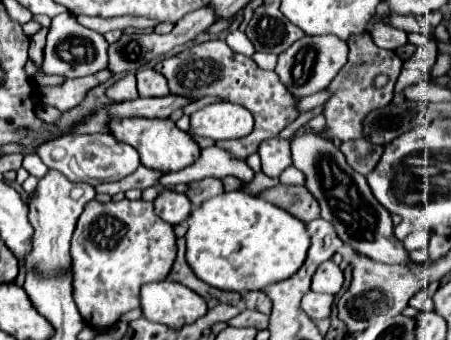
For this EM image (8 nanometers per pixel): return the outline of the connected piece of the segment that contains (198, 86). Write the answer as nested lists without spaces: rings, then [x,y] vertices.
[[[207,40],[201,44],[193,44],[191,48],[185,48],[173,56],[165,56],[161,62],[155,64],[155,70],[161,72],[167,82],[169,90],[175,96],[185,96],[189,100],[199,100],[205,96],[215,96],[227,102],[241,104],[251,110],[255,118],[253,132],[245,138],[237,140],[217,140],[215,146],[229,152],[237,160],[247,160],[247,156],[255,154],[259,144],[267,138],[277,136],[281,130],[285,130],[293,120],[297,120],[297,98],[281,84],[279,76],[275,72],[259,68],[253,58],[247,58],[243,54],[233,52],[225,40]]]

